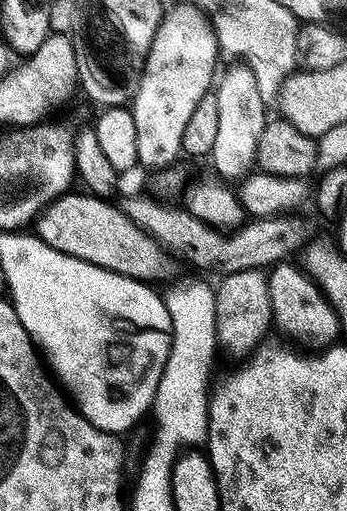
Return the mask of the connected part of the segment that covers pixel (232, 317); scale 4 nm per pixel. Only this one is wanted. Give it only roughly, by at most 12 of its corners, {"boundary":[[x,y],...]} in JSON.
{"boundary":[[264,268],[216,282],[217,344],[245,359],[273,325]]}

